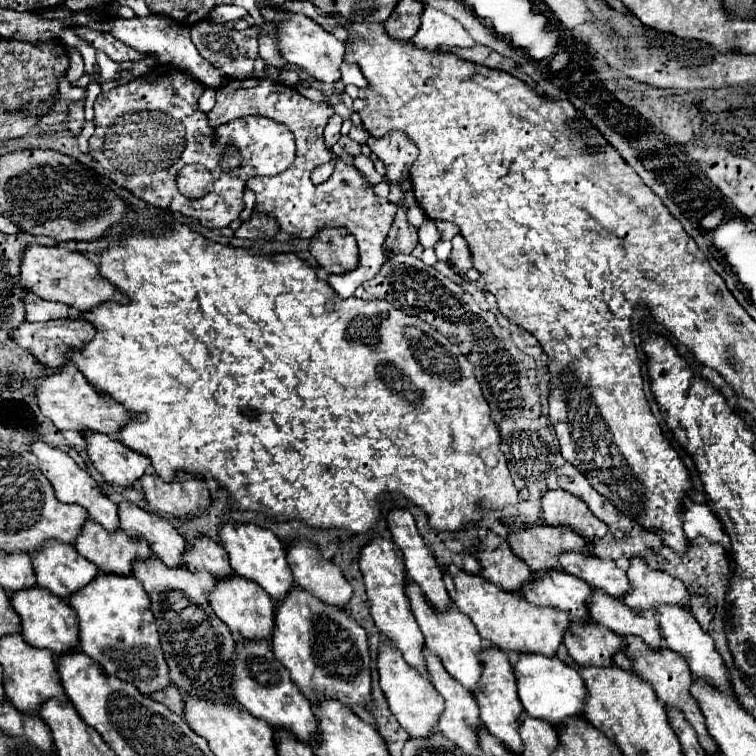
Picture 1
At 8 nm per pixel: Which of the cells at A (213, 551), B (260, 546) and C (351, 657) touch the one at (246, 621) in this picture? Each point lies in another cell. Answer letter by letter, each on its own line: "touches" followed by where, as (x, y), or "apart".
A: touches (224, 576)
B: touches (257, 584)
C: touches (274, 621)

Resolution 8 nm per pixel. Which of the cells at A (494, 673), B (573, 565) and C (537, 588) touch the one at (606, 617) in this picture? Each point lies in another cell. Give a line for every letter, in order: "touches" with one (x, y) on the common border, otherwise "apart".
A: apart
B: touches (607, 593)
C: touches (586, 604)

